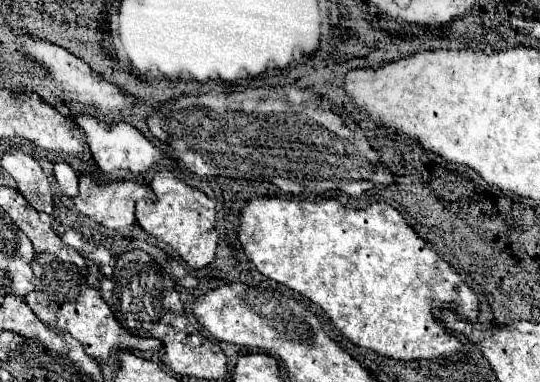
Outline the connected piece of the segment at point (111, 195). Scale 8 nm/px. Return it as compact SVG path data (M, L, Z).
M82 175L80 177L80 193L78 197L74 199L74 207L88 215L92 221L96 221L98 225L106 227L106 229L130 229L134 227L136 223L136 215L134 215L134 207L136 207L136 201L140 199L148 199L148 201L156 201L152 189L148 185L140 185L136 181L130 181L130 179L120 179L120 181L98 181L90 175Z

